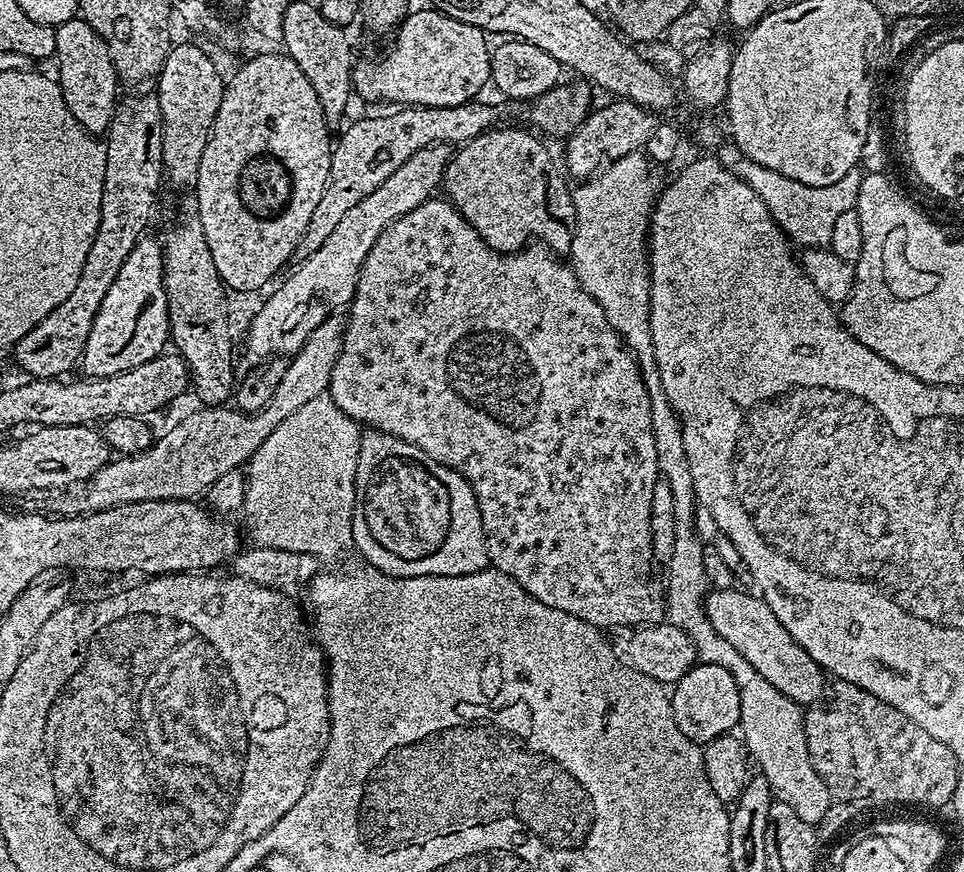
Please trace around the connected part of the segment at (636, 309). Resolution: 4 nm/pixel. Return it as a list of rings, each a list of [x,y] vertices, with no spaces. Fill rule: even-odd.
[[[643,151],[635,152],[634,154],[626,154],[622,158],[613,160],[604,165],[603,168],[599,169],[595,174],[587,177],[583,181],[584,184],[580,189],[575,189],[574,199],[576,202],[576,229],[574,230],[574,238],[572,239],[572,251],[570,253],[570,267],[573,272],[575,272],[578,282],[582,286],[582,290],[586,290],[586,294],[590,294],[590,298],[594,298],[594,302],[598,302],[598,306],[602,306],[602,314],[606,314],[606,322],[610,322],[610,326],[614,326],[614,330],[620,335],[621,340],[624,341],[624,345],[628,348],[629,352],[636,359],[636,365],[640,367],[640,373],[642,378],[646,382],[646,390],[650,394],[650,426],[654,430],[654,446],[658,450],[658,466],[660,467],[661,477],[670,486],[670,494],[674,494],[674,522],[676,523],[676,529],[674,530],[674,554],[670,554],[670,562],[666,566],[666,572],[668,572],[668,584],[666,583],[666,591],[664,593],[664,616],[666,617],[667,623],[678,626],[678,630],[682,630],[683,633],[690,638],[690,642],[694,642],[694,650],[696,651],[696,658],[699,663],[702,664],[713,664],[714,666],[722,666],[722,670],[730,670],[730,674],[734,675],[735,685],[738,686],[739,692],[739,710],[740,710],[740,722],[738,725],[740,731],[740,737],[744,742],[744,745],[751,756],[751,759],[756,763],[758,762],[760,768],[759,771],[761,775],[764,775],[768,783],[773,788],[773,791],[777,792],[777,795],[787,801],[788,804],[794,806],[794,810],[797,810],[798,816],[802,818],[803,821],[810,821],[813,824],[820,822],[822,815],[826,814],[829,810],[830,805],[834,803],[834,797],[829,793],[829,788],[822,778],[818,777],[818,772],[813,770],[813,764],[810,762],[809,746],[806,744],[806,734],[805,734],[805,724],[804,724],[804,710],[801,705],[793,702],[792,699],[787,698],[786,695],[778,691],[774,686],[770,685],[770,682],[766,682],[762,678],[762,674],[758,674],[758,670],[754,669],[754,666],[750,662],[743,658],[742,654],[738,653],[738,650],[734,650],[730,646],[730,642],[726,642],[726,638],[722,638],[722,634],[718,634],[718,630],[714,630],[714,626],[710,622],[710,618],[704,613],[704,598],[708,595],[710,591],[710,585],[708,579],[706,578],[706,569],[702,567],[702,558],[704,557],[704,549],[706,547],[705,541],[702,542],[696,537],[696,532],[692,527],[696,524],[696,512],[698,513],[698,501],[696,498],[696,491],[694,490],[694,474],[690,474],[690,462],[686,462],[686,446],[684,445],[684,428],[680,422],[680,419],[676,417],[676,412],[668,404],[668,399],[666,394],[660,388],[660,375],[658,374],[658,362],[656,361],[656,355],[654,354],[654,342],[652,341],[652,327],[650,326],[650,314],[652,313],[652,265],[650,263],[650,244],[649,244],[649,234],[648,225],[652,218],[652,209],[654,207],[654,191],[652,192],[652,172],[653,169],[650,167],[650,161]]]

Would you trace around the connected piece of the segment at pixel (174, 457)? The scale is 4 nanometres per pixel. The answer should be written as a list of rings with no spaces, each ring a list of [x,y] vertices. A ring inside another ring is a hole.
[[[333,314],[324,319],[322,326],[318,326],[318,330],[314,330],[310,338],[306,338],[303,346],[296,351],[295,356],[288,360],[286,374],[282,374],[282,382],[278,382],[278,390],[274,390],[274,398],[270,398],[270,402],[266,402],[262,410],[242,412],[235,406],[219,408],[196,406],[189,416],[182,417],[165,436],[157,435],[151,447],[145,452],[109,459],[107,464],[103,464],[95,472],[91,480],[81,480],[79,484],[71,484],[69,488],[63,489],[53,499],[57,499],[52,504],[53,510],[56,511],[53,513],[64,518],[87,516],[89,512],[101,512],[134,502],[190,500],[199,497],[199,492],[200,495],[207,493],[211,484],[218,481],[222,474],[235,468],[243,469],[254,453],[260,449],[262,442],[266,442],[266,438],[270,438],[270,434],[274,434],[274,430],[278,430],[278,426],[282,426],[282,422],[286,422],[290,414],[302,410],[302,406],[310,402],[310,398],[318,398],[327,393],[332,371],[338,362],[338,354],[344,345],[345,323],[345,317],[340,314]]]

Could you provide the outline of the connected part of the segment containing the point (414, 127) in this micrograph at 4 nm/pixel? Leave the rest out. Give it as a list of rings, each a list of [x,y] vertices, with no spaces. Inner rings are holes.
[[[479,99],[469,100],[466,104],[458,106],[442,106],[441,108],[417,108],[415,106],[400,106],[389,116],[368,116],[365,120],[356,120],[340,137],[335,137],[332,146],[332,157],[330,158],[329,178],[325,189],[322,191],[322,198],[318,201],[318,206],[314,209],[314,214],[310,217],[309,225],[306,226],[305,233],[296,247],[295,259],[297,261],[308,260],[326,238],[330,238],[330,233],[338,226],[338,221],[348,213],[362,198],[367,198],[390,178],[390,174],[410,158],[410,154],[416,154],[418,150],[429,148],[434,144],[446,144],[449,146],[459,146],[473,140],[483,132],[489,132],[491,128],[497,127],[501,123],[500,112],[492,104],[480,104]]]

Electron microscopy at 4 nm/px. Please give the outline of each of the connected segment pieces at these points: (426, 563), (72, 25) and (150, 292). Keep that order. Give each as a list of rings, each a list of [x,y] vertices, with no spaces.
[[[375,430],[360,433],[352,544],[364,555],[363,563],[367,567],[377,568],[386,576],[461,576],[489,567],[482,514],[466,478],[442,466],[442,462],[434,462],[426,450],[418,450],[418,446],[402,438]]]
[[[73,18],[55,27],[56,54],[54,65],[60,71],[58,83],[66,102],[66,110],[80,123],[85,132],[107,133],[118,103],[118,81],[114,62],[106,42],[82,18]]]
[[[140,239],[134,250],[130,250],[110,290],[106,290],[106,298],[102,298],[98,314],[94,314],[94,326],[90,330],[90,338],[82,357],[85,377],[113,376],[126,370],[134,370],[134,366],[150,362],[169,347],[164,250],[159,239],[148,239]]]

